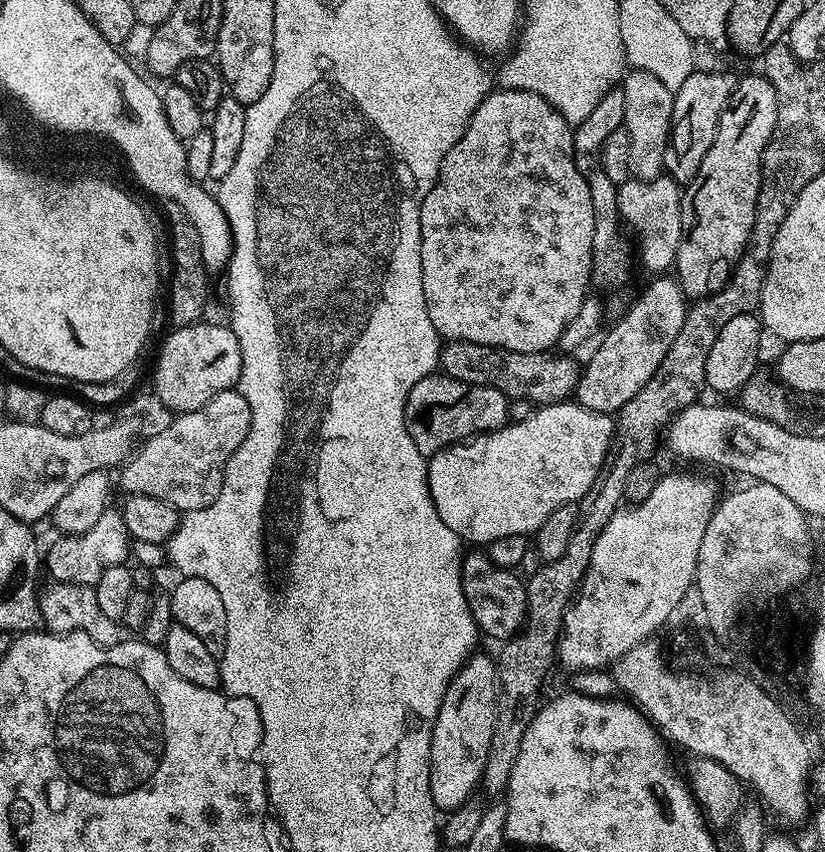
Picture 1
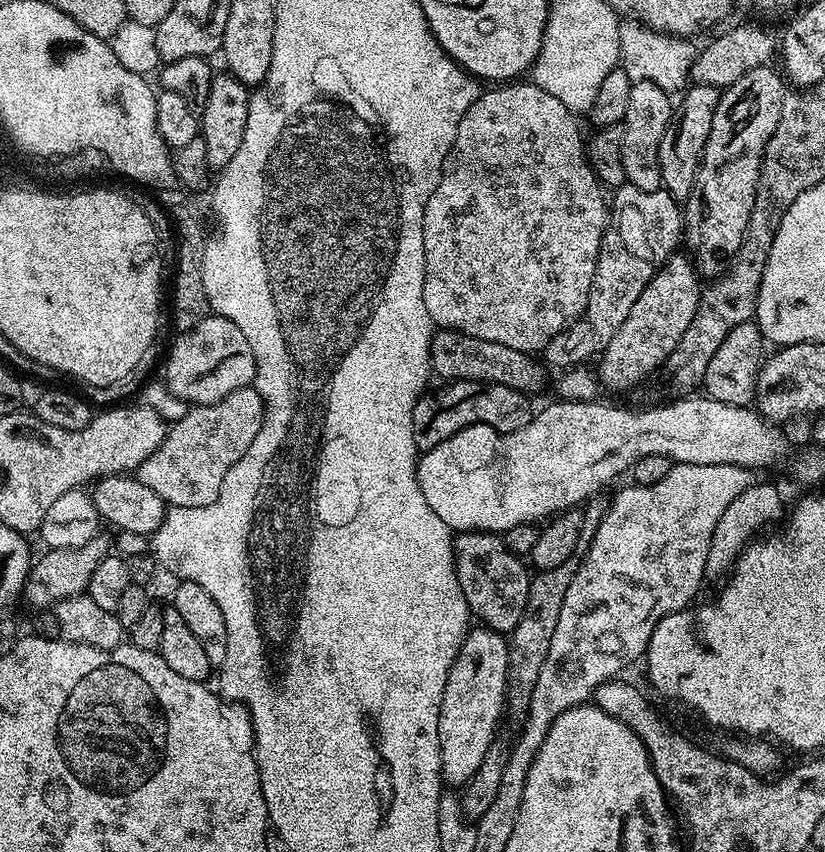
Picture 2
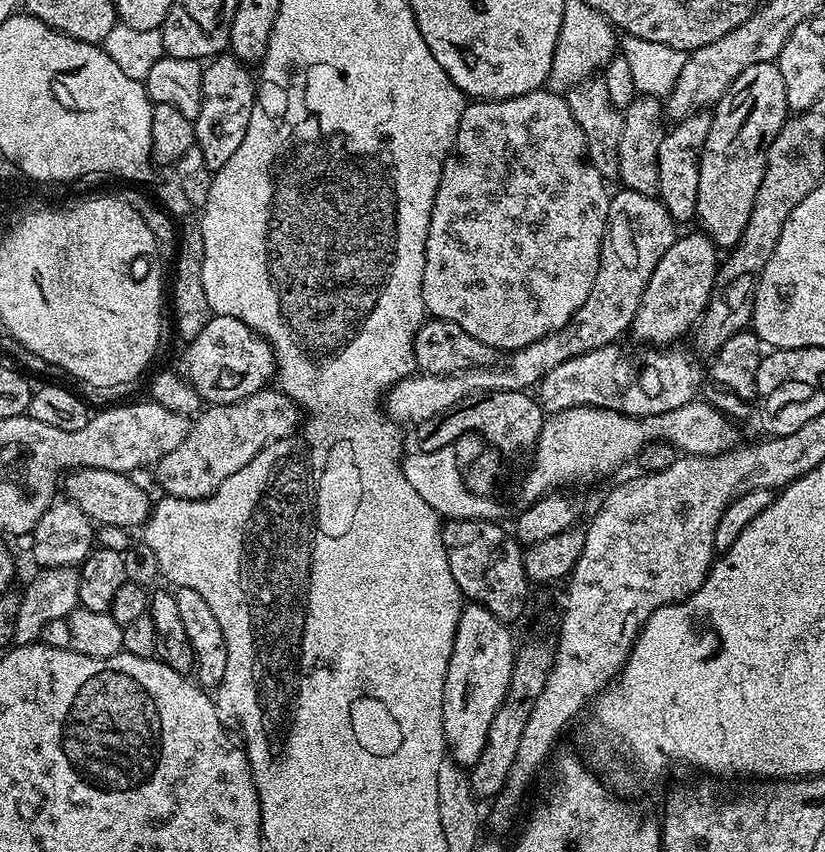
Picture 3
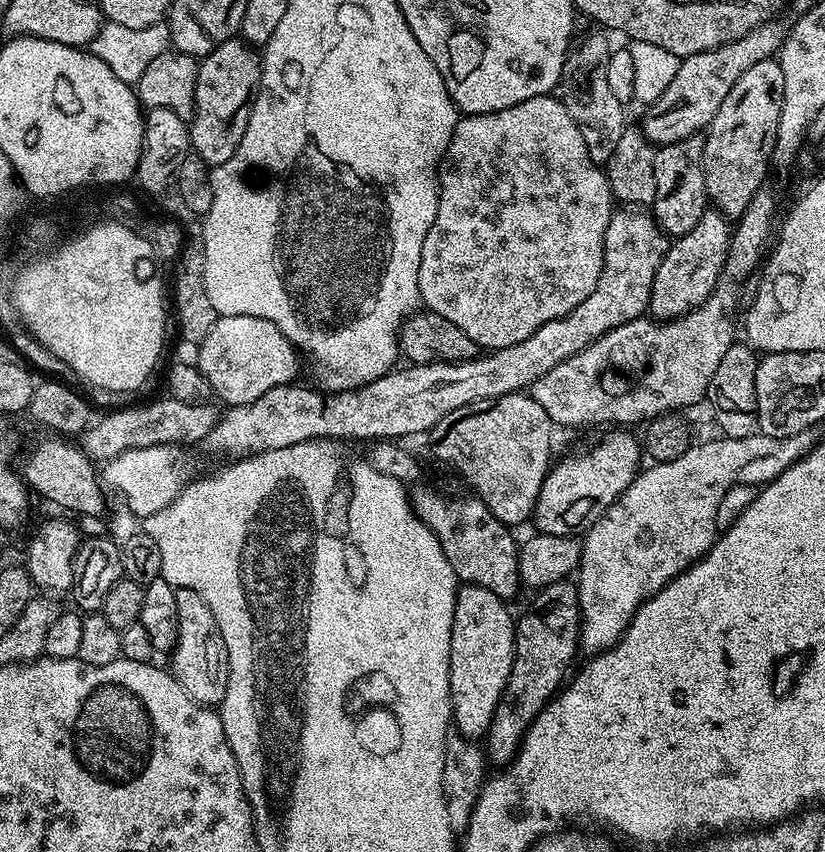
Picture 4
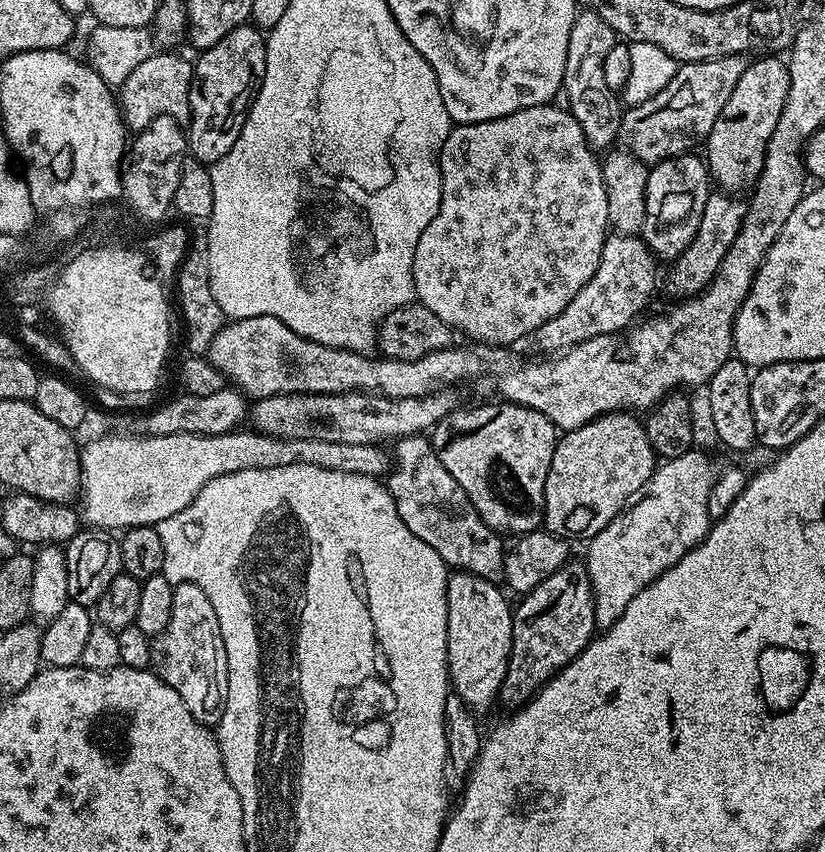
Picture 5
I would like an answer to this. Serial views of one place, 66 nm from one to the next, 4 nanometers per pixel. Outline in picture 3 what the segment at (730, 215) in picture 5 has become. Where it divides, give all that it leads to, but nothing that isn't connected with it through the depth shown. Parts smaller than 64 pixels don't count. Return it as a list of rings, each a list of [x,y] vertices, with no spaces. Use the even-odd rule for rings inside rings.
[[[702,230],[677,235],[675,242],[662,254],[646,290],[642,302],[638,302],[638,314],[630,332],[648,346],[672,346],[679,336],[693,331],[700,323],[700,316],[706,310],[710,294],[716,285],[716,269],[722,263],[721,253],[715,242]]]

